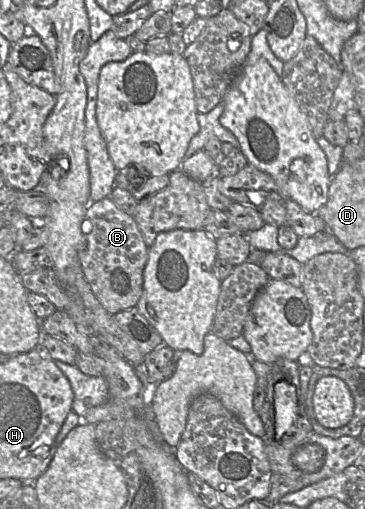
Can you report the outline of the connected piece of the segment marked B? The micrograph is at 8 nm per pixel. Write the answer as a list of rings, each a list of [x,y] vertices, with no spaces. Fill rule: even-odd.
[[[107,197],[91,204],[85,220],[91,222],[92,230],[86,235],[86,248],[79,253],[79,262],[93,294],[112,315],[135,307],[143,293],[143,271],[148,260],[149,247],[145,244],[134,217],[120,210]]]

